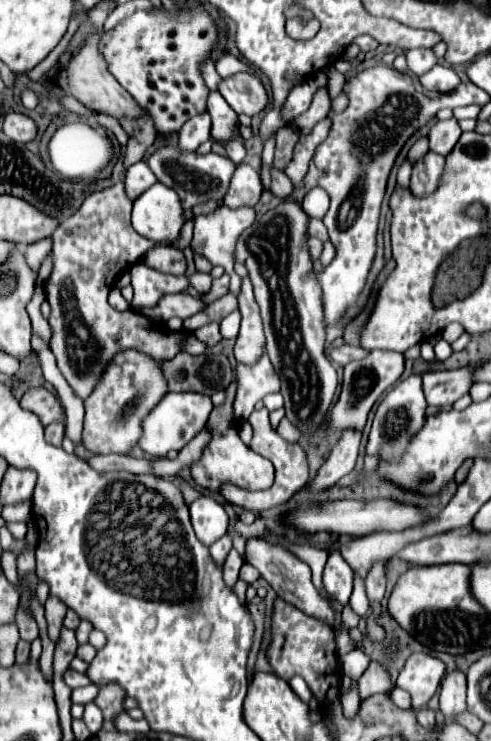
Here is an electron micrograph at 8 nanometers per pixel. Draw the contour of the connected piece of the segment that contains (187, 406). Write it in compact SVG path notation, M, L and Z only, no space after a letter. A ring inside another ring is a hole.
M167 393L167 397L163 397L163 401L145 417L139 447L153 457L165 457L171 449L183 449L205 427L211 409L211 397L197 393Z

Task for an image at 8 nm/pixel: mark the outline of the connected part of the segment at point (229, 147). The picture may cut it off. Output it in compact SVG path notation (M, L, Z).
M211 137L211 141L213 141L213 143L221 143L221 145L225 147L225 151L227 151L227 157L229 157L235 165L239 165L239 163L243 161L243 157L245 157L245 147L243 147L243 143L235 141L235 139L231 139L231 141L215 141L213 137Z

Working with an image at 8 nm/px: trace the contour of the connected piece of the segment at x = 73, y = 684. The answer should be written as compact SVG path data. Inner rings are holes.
M67 669L67 671L65 671L65 675L63 675L63 679L65 679L65 683L67 683L71 689L77 689L77 687L91 685L91 679L89 679L87 675L83 675L83 673L77 673L77 671L73 671L73 669Z

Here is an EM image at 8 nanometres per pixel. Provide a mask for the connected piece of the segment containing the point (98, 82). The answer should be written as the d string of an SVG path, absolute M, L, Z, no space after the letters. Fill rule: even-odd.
M99 35L89 37L89 41L85 41L85 45L81 45L81 49L77 49L77 53L71 59L71 65L67 67L67 83L69 83L69 91L71 95L81 101L87 109L95 111L95 113L105 113L115 117L117 121L121 119L137 119L141 117L141 107L133 101L133 97L117 83L117 79L105 71L105 59L101 57L101 53L97 53L97 41Z

